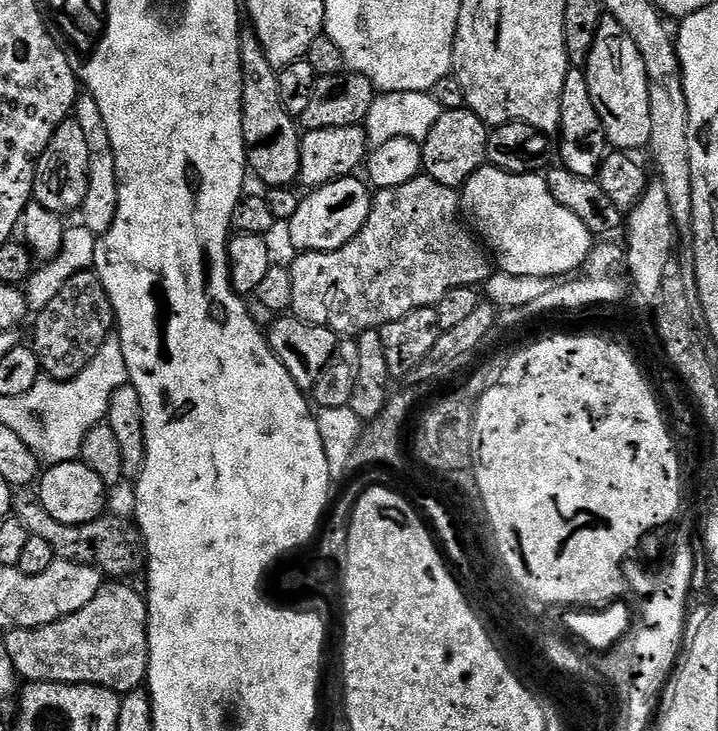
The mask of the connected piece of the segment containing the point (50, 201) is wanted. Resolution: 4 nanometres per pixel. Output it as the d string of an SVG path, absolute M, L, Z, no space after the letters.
M74 118L61 122L58 130L50 138L44 153L36 161L36 181L32 183L32 195L45 213L72 214L83 209L88 189L88 167L90 152L86 146L86 136Z

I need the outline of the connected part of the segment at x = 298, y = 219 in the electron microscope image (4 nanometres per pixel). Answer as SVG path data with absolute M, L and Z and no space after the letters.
M355 175L343 176L321 188L313 188L307 193L308 197L296 208L292 221L288 224L288 240L296 247L297 253L301 252L333 252L350 243L366 224L366 218L372 209L373 193L363 179L356 180Z

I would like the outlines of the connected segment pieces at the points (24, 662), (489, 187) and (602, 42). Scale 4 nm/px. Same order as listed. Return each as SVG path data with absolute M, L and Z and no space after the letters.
M104 582L101 583L98 594L82 606L74 614L70 614L61 620L50 622L46 626L37 628L13 628L3 637L6 642L6 650L10 653L10 662L14 662L14 670L21 681L34 684L97 684L99 688L108 688L117 694L127 694L137 691L146 680L146 641L148 639L148 602L143 595L140 596L131 588L128 582Z
M493 166L479 168L464 183L462 212L491 259L500 263L499 271L508 275L565 277L566 272L585 263L594 246L593 233L552 197L547 179L540 174L512 173Z
M605 15L598 26L594 46L586 65L590 98L601 119L607 143L613 149L629 154L635 148L649 147L651 138L650 95L647 90L646 63L633 38L627 36L622 26L612 16Z

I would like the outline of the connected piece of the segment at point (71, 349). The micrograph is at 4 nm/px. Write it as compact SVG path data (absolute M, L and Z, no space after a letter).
M90 270L72 276L35 320L32 347L39 358L41 371L54 380L70 380L77 376L96 356L114 326L105 288Z

